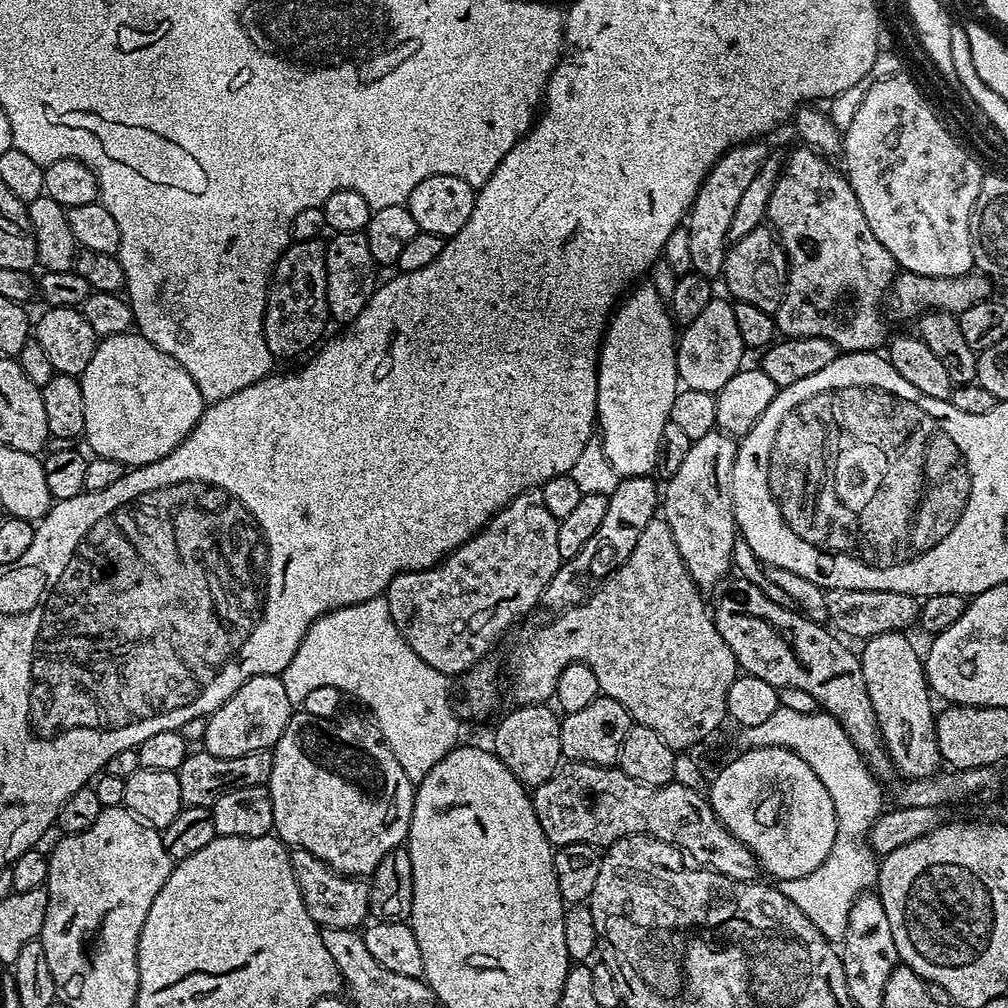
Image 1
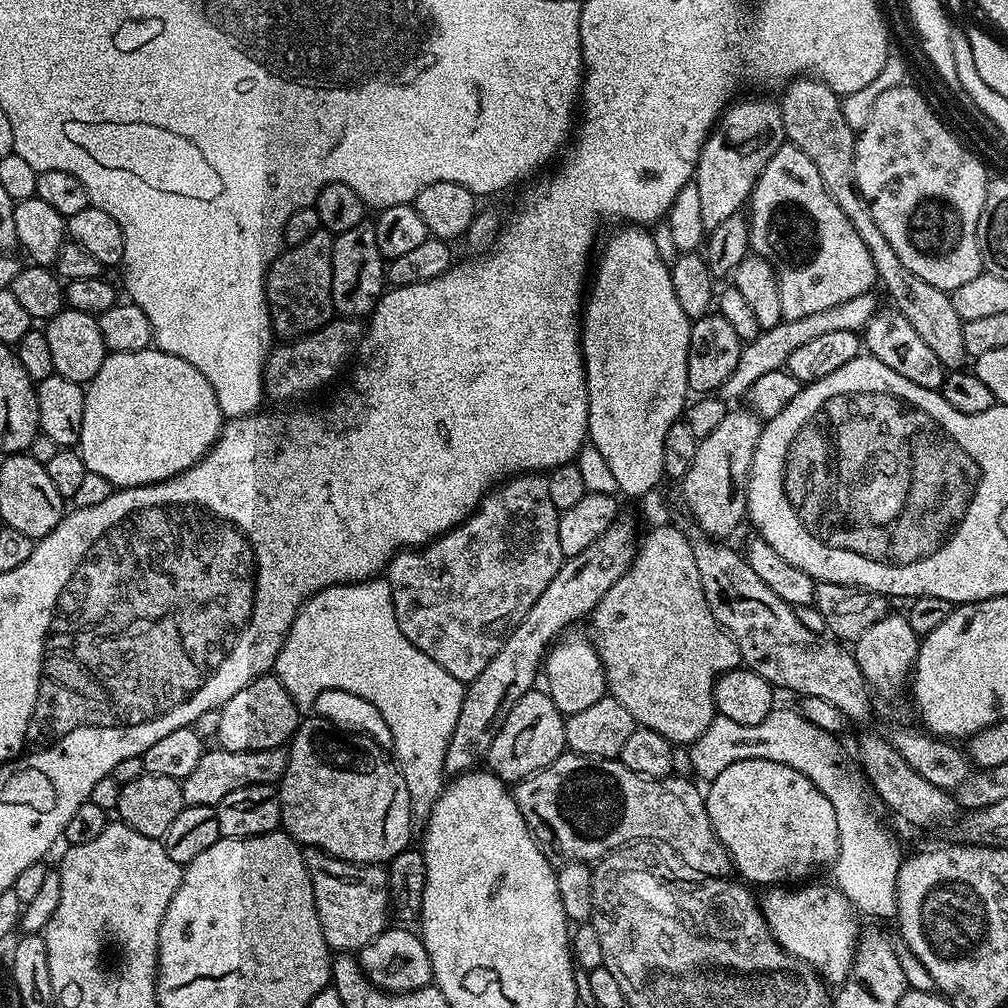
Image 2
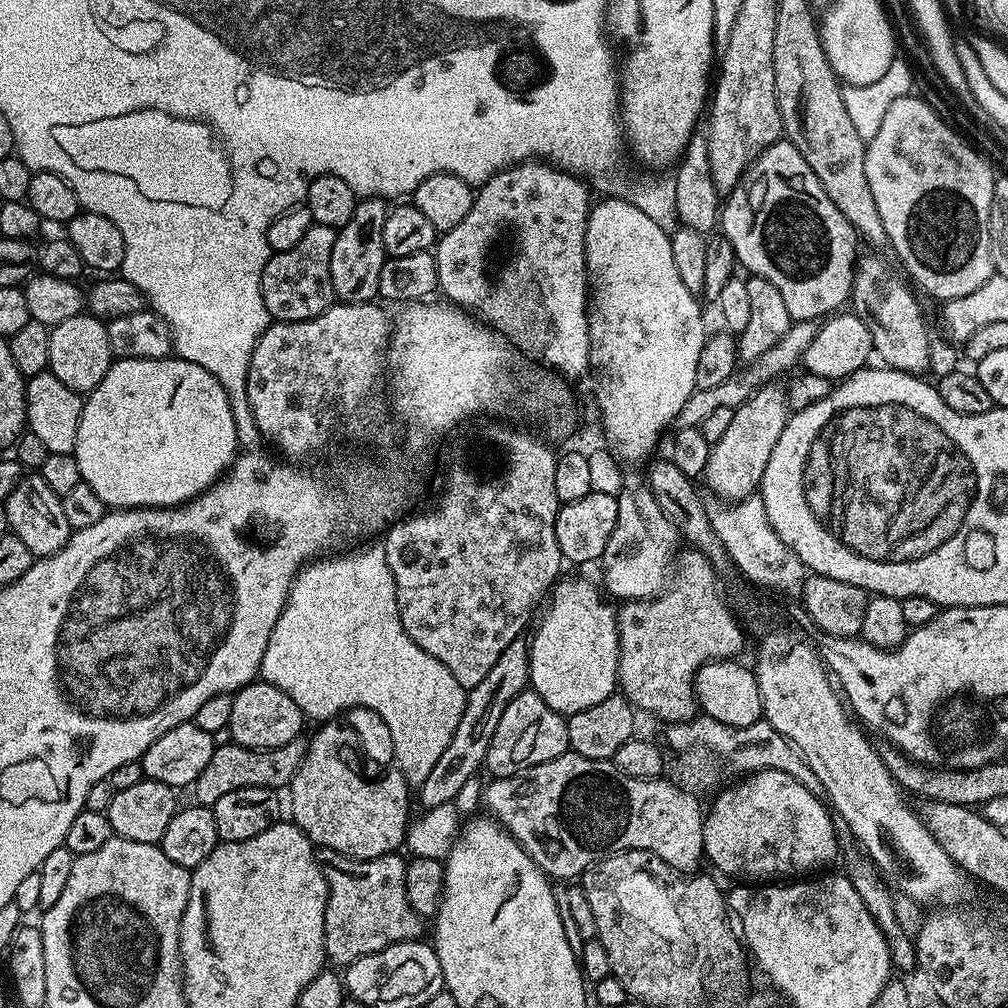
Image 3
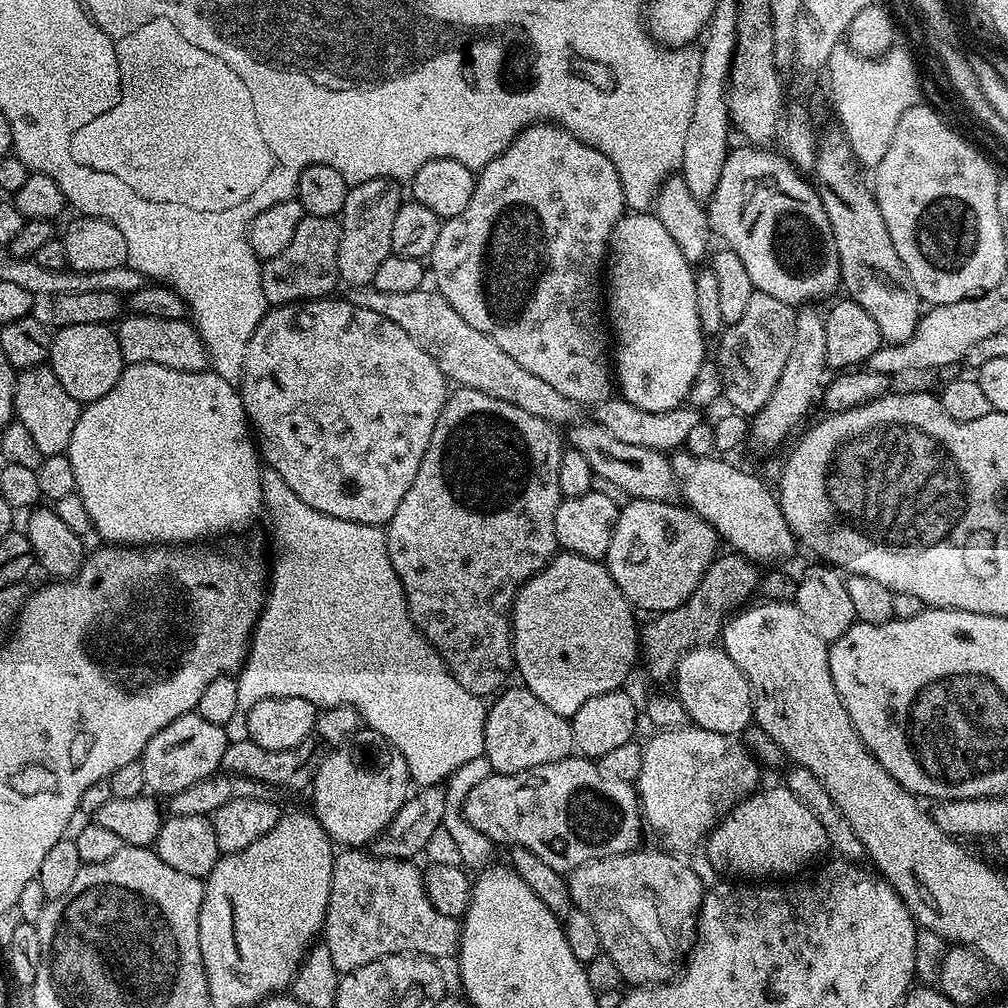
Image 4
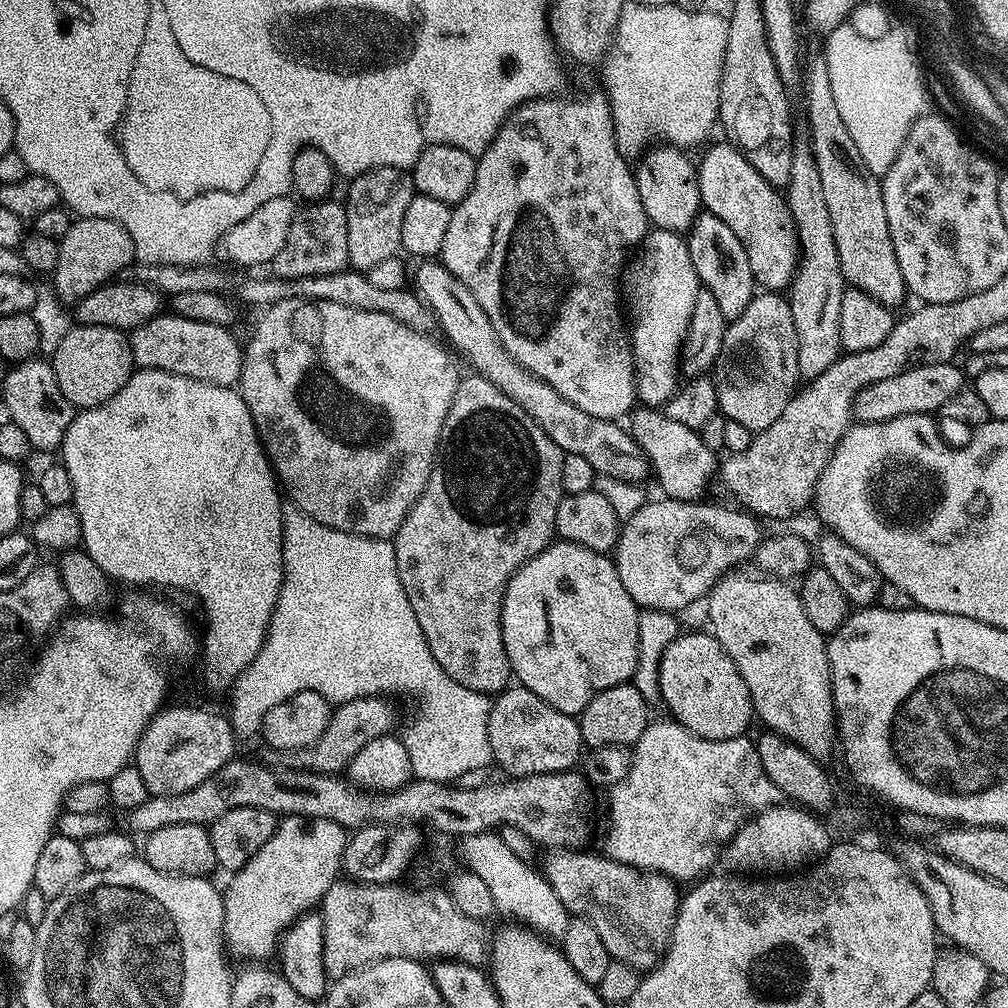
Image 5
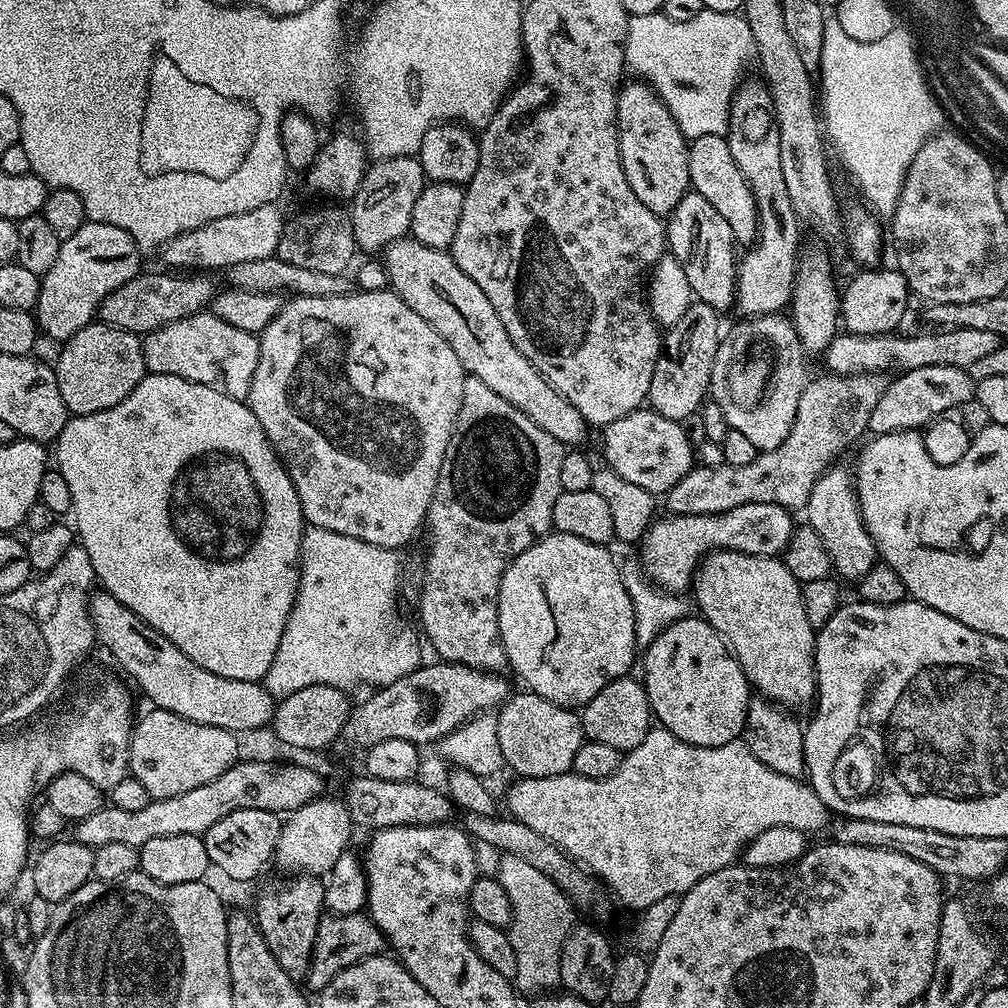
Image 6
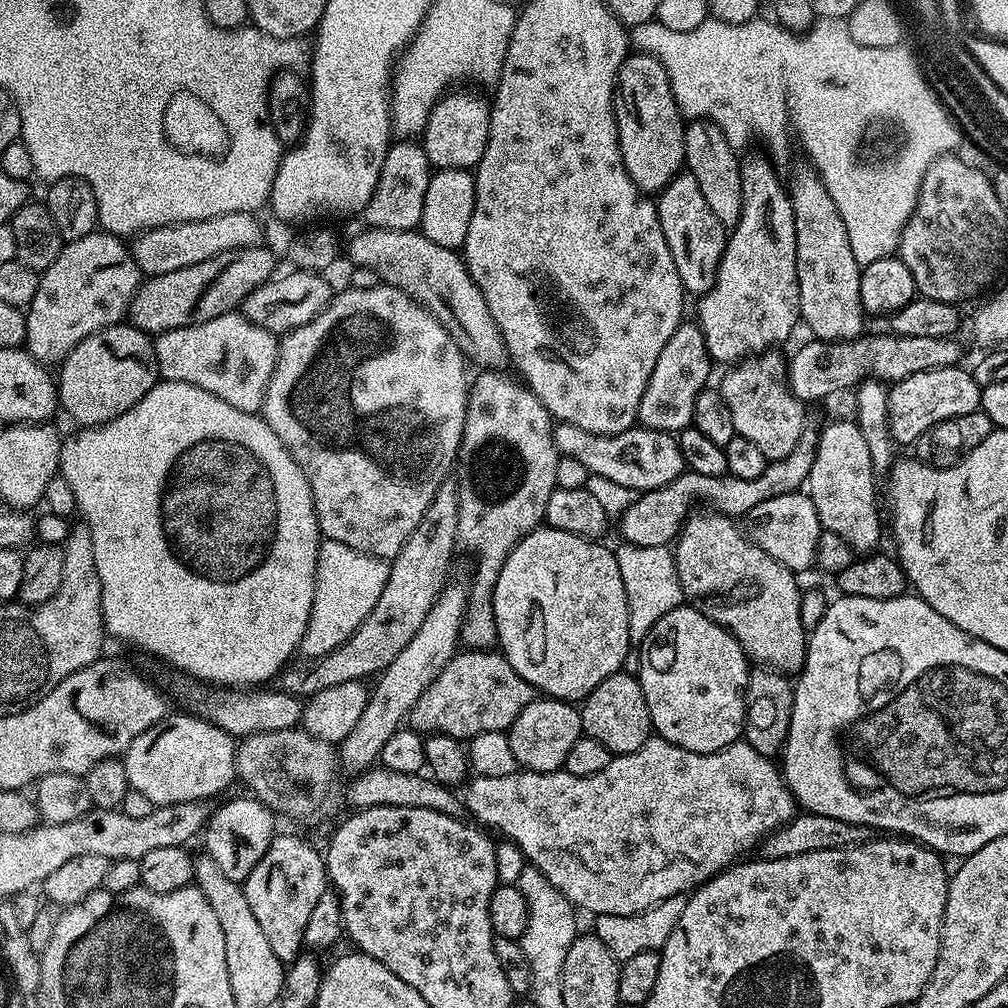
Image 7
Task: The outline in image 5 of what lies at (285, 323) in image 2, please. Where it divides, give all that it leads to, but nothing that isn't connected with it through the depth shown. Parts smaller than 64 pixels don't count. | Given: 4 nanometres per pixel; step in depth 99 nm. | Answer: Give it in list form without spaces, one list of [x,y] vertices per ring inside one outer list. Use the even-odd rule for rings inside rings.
[[[336,198],[308,202],[297,211],[296,217],[290,222],[290,230],[286,234],[286,242],[282,250],[274,254],[270,265],[271,275],[280,276],[284,280],[296,280],[299,276],[317,276],[318,274],[334,274],[345,271],[349,267],[348,251],[346,250],[346,210],[343,203]]]

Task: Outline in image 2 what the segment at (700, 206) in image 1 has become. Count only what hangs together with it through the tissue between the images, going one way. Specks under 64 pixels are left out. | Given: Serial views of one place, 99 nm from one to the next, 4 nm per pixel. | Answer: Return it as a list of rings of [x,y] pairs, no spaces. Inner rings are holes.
[[[739,100],[724,109],[696,163],[694,182],[702,205],[702,222],[708,230],[747,205],[762,170],[766,170],[766,162],[786,142],[780,109],[773,101],[771,104],[768,100]]]

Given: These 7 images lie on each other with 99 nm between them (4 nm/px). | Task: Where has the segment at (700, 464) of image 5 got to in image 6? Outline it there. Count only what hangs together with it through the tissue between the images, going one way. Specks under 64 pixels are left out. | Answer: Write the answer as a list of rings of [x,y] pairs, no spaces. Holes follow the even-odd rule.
[[[648,406],[635,408],[630,414],[618,418],[618,422],[603,425],[604,437],[600,440],[601,446],[604,447],[603,463],[628,482],[637,483],[650,493],[666,494],[675,484],[682,482],[682,478],[686,478],[688,471],[694,467],[692,440],[684,427],[681,421],[664,418],[662,414],[653,412]]]

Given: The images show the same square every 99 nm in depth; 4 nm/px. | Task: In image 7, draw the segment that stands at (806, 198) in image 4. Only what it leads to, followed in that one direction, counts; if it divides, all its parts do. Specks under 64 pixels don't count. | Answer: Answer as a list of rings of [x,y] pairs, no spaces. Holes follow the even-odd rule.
[[[692,120],[685,127],[684,162],[687,171],[692,172],[694,178],[698,178],[698,186],[702,186],[702,194],[706,194],[706,203],[710,205],[710,210],[714,210],[714,215],[718,217],[718,222],[722,222],[725,226],[736,224],[742,214],[741,161],[738,159],[737,149],[732,148],[730,142],[726,142],[726,134],[722,132],[718,125],[712,124],[708,120]]]

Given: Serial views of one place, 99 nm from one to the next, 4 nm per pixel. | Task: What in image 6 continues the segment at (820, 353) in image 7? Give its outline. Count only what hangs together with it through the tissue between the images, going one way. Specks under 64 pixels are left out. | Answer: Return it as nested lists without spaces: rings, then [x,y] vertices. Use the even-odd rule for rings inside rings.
[[[945,328],[927,330],[917,336],[854,336],[837,334],[830,346],[822,353],[822,360],[829,373],[834,376],[851,376],[853,372],[879,370],[885,374],[899,374],[918,370],[922,366],[954,366],[967,370],[989,355],[1002,342],[1002,337],[994,330],[966,330],[965,328]]]

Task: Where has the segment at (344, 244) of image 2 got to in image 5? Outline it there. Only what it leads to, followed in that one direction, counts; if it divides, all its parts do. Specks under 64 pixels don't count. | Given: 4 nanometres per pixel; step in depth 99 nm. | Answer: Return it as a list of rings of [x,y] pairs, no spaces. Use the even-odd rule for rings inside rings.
[[[382,166],[360,176],[351,177],[348,200],[343,201],[346,210],[346,250],[349,265],[355,271],[367,273],[370,266],[401,251],[402,218],[410,207],[412,197],[417,195],[412,184],[411,171],[403,168]]]

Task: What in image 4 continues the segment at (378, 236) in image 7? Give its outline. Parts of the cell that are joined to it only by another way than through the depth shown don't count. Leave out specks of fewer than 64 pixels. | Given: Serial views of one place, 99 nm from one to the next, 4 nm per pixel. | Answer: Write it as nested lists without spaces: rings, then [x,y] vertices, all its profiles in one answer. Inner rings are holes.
[[[576,422],[567,429],[566,440],[571,447],[578,450],[578,454],[586,457],[590,462],[593,476],[601,476],[607,481],[614,482],[625,497],[634,500],[663,500],[672,502],[677,499],[678,485],[676,475],[672,469],[671,459],[658,450],[650,450],[646,446],[629,446],[627,442],[618,442],[601,424]]]

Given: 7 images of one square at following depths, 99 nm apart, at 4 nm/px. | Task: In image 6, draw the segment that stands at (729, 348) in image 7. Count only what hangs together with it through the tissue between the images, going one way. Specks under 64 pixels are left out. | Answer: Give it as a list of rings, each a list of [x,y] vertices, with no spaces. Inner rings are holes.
[[[741,83],[732,95],[726,139],[730,155],[746,178],[756,203],[756,238],[739,257],[736,270],[735,311],[741,317],[780,314],[791,305],[800,248],[801,217],[796,215],[782,175],[782,157],[778,146],[778,122],[772,99],[763,83]]]

